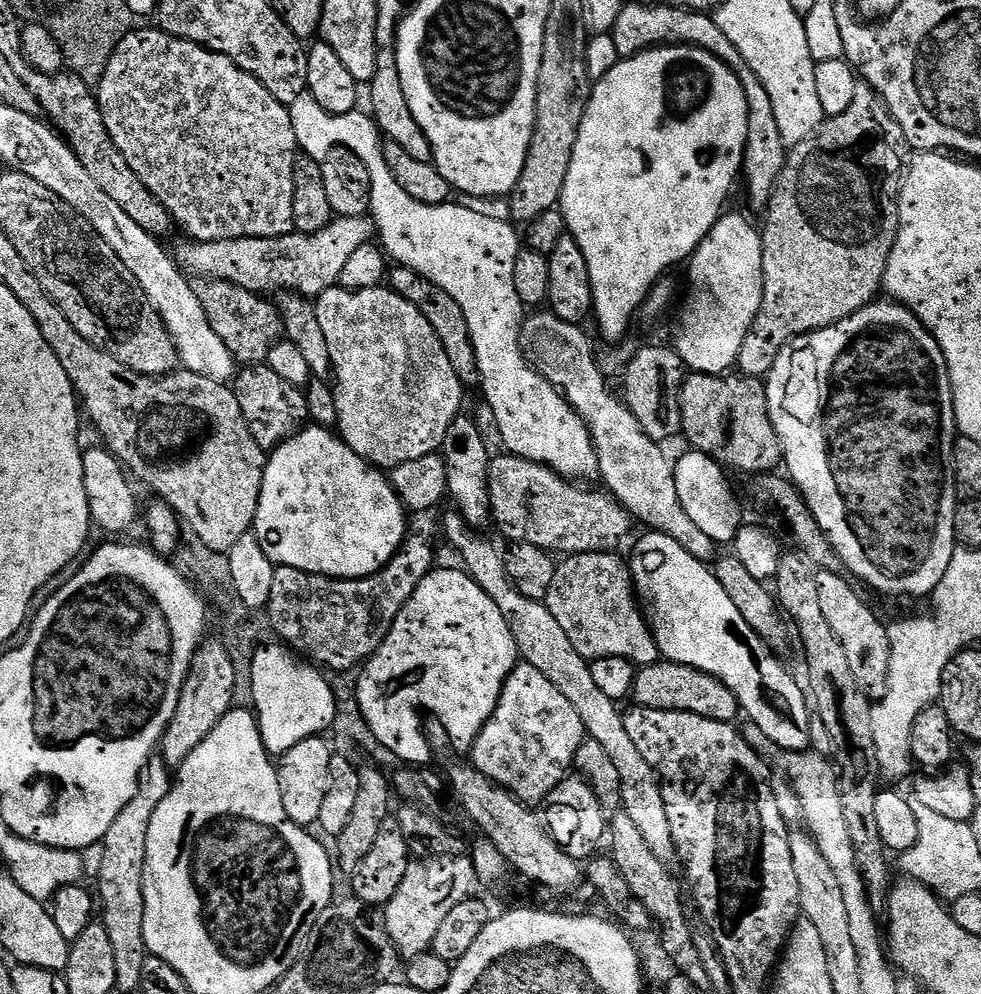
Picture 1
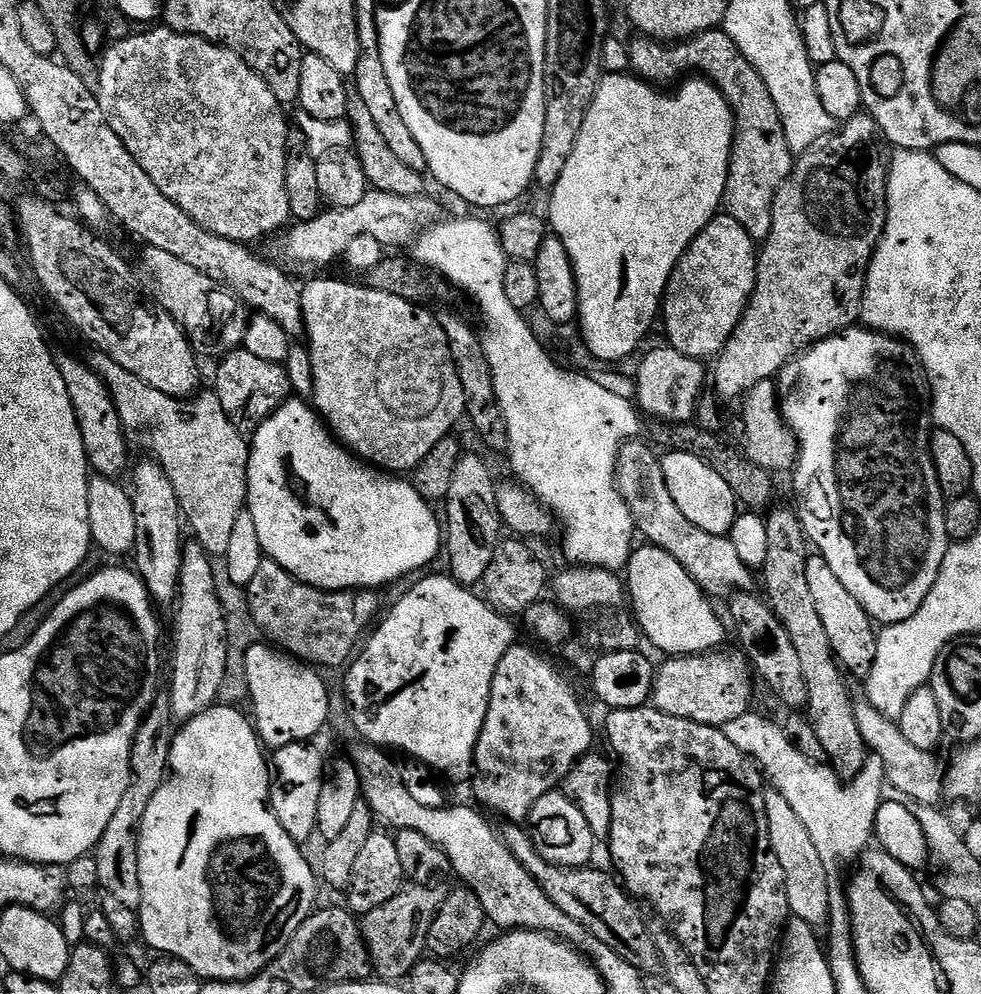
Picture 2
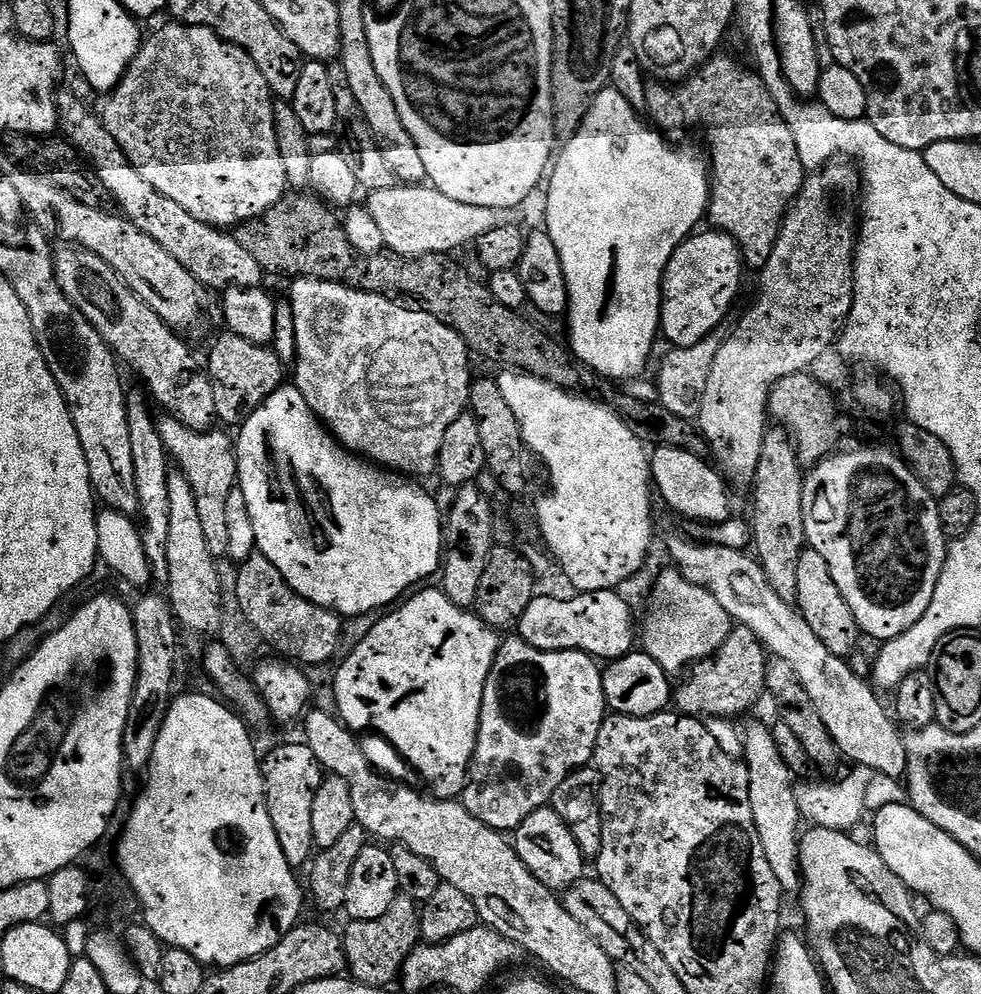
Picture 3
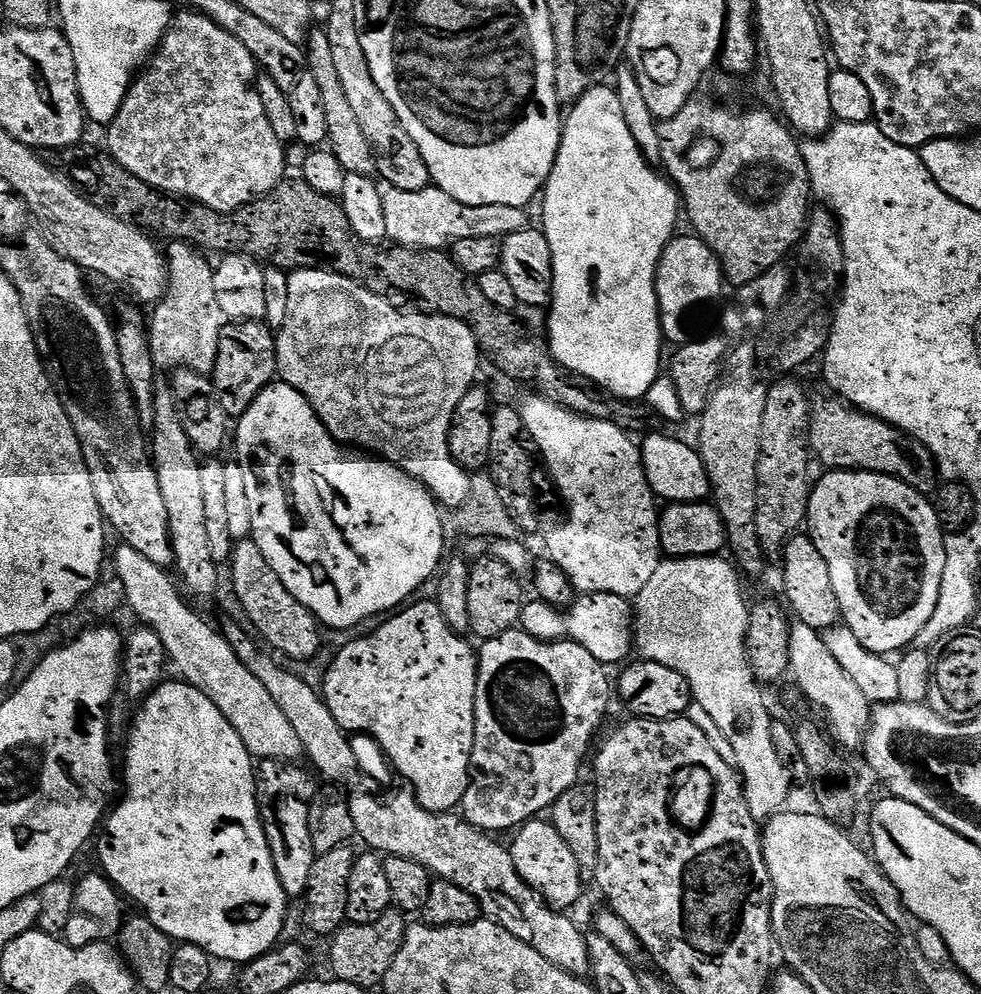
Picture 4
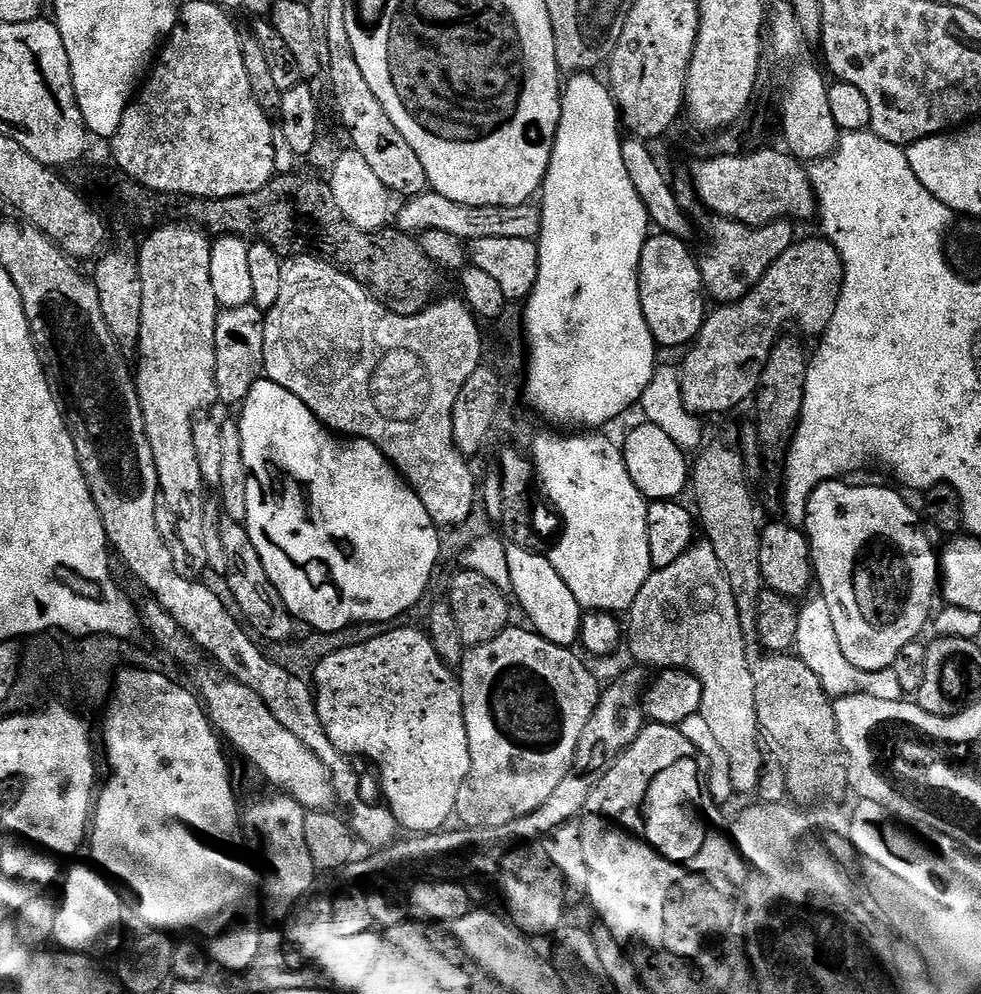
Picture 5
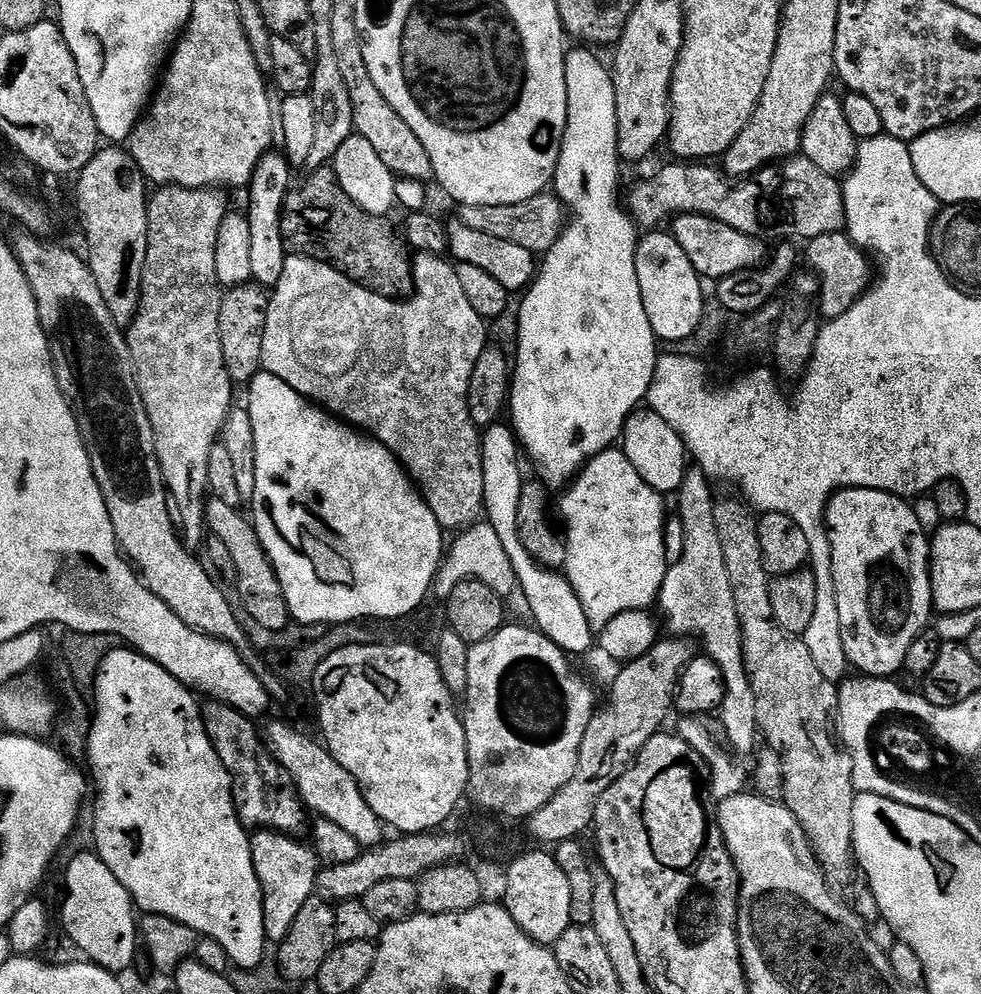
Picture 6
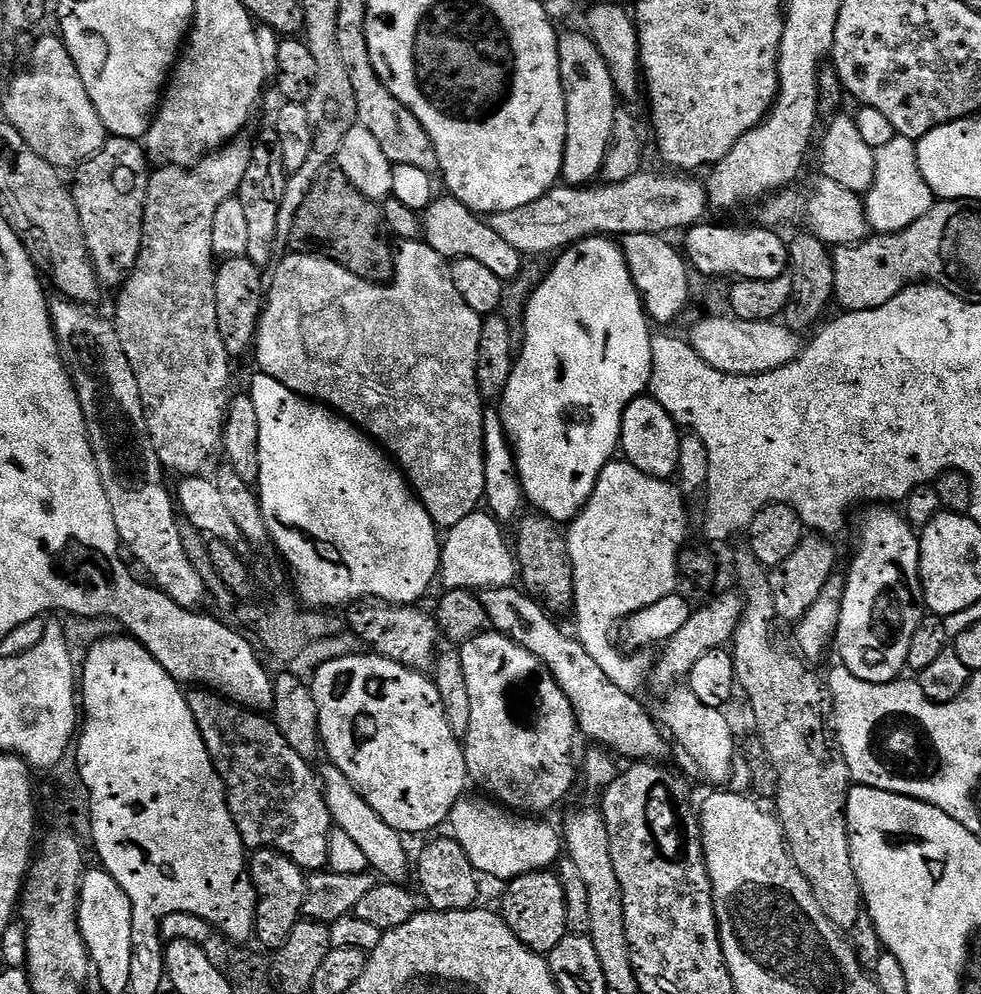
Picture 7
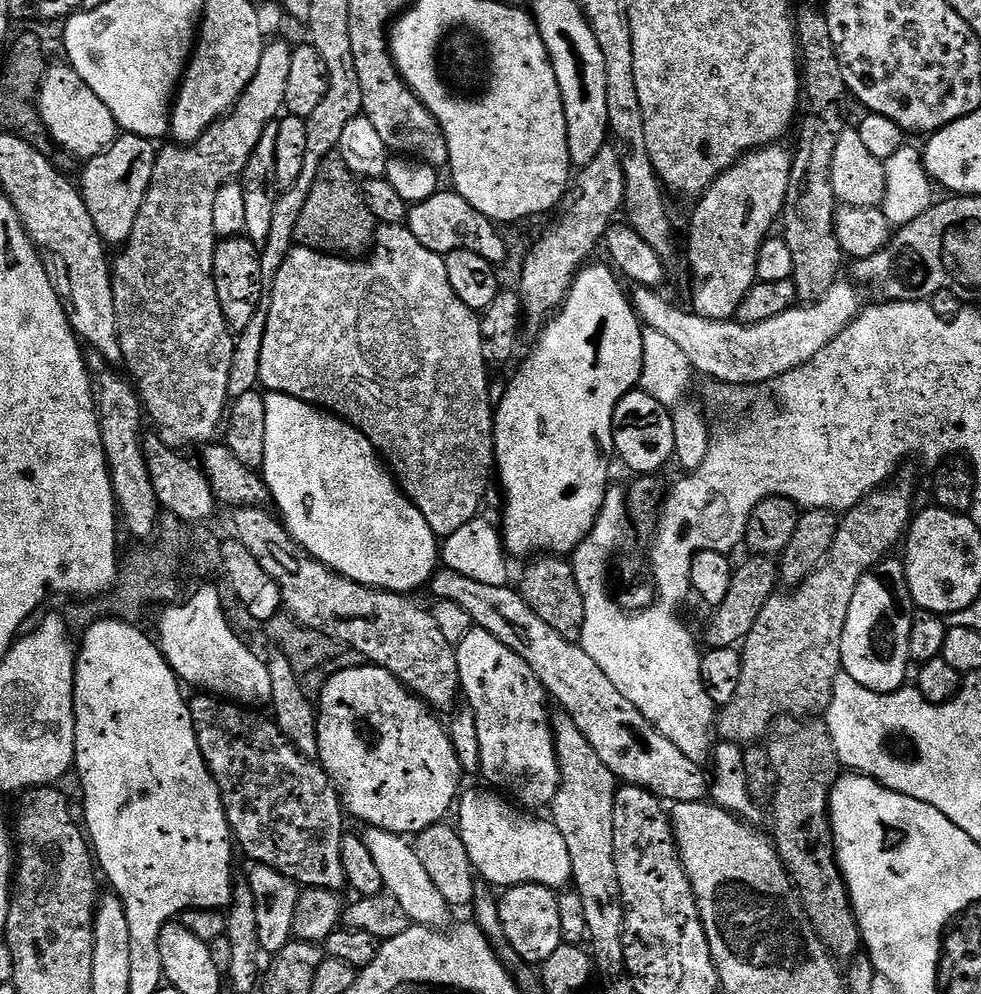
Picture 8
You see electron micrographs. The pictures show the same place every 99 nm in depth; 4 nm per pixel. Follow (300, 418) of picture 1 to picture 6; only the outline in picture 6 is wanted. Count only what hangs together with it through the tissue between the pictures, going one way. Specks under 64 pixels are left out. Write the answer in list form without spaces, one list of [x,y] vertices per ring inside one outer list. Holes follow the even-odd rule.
[[[255,282],[227,289],[220,297],[218,330],[222,338],[222,358],[233,385],[247,386],[262,371],[262,338],[266,330],[269,299],[269,293]]]

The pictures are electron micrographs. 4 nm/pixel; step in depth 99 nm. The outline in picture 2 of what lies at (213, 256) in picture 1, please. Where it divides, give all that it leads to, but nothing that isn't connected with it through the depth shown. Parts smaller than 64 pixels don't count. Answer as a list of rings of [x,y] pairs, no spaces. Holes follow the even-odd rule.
[[[369,190],[362,198],[362,202],[355,203],[349,209],[329,207],[312,220],[293,223],[287,231],[275,237],[275,240],[277,239],[275,263],[288,270],[305,268],[306,271],[312,272],[308,274],[316,274],[319,273],[316,272],[319,268],[324,268],[335,260],[339,261],[344,255],[346,246],[350,246],[350,242],[359,236],[378,238],[378,242],[383,244],[385,249],[400,250],[403,244],[411,245],[421,231],[441,215],[439,206],[426,197],[424,194],[399,196]]]

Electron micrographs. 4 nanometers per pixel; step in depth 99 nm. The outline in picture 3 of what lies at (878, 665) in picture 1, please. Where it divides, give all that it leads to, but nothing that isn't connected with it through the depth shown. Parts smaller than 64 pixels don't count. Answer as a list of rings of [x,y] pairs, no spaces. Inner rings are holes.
[[[805,547],[804,553],[798,558],[798,594],[795,601],[798,611],[806,618],[810,630],[818,634],[822,646],[835,656],[851,657],[857,651],[856,643],[862,640],[862,633],[846,598],[838,590],[834,578],[830,574],[830,566],[818,550]]]

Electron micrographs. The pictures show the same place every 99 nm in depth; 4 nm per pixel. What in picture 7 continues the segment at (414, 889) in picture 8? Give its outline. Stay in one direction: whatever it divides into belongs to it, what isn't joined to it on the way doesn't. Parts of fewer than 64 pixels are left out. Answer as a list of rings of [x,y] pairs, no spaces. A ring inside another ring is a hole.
[[[331,766],[325,768],[325,772],[322,772],[322,787],[324,801],[332,815],[333,825],[346,830],[346,834],[350,834],[350,838],[354,838],[354,842],[358,842],[358,846],[362,846],[362,851],[366,853],[368,859],[369,869],[373,873],[379,874],[388,882],[403,881],[403,876],[407,872],[409,875],[410,872],[408,852],[404,849],[405,837],[390,826],[386,826],[386,822],[382,822],[382,818],[378,814],[374,814],[374,810],[370,810],[370,806],[362,798],[362,794],[358,794],[358,790],[354,790],[354,786],[348,781],[346,774],[342,774],[342,770]]]

